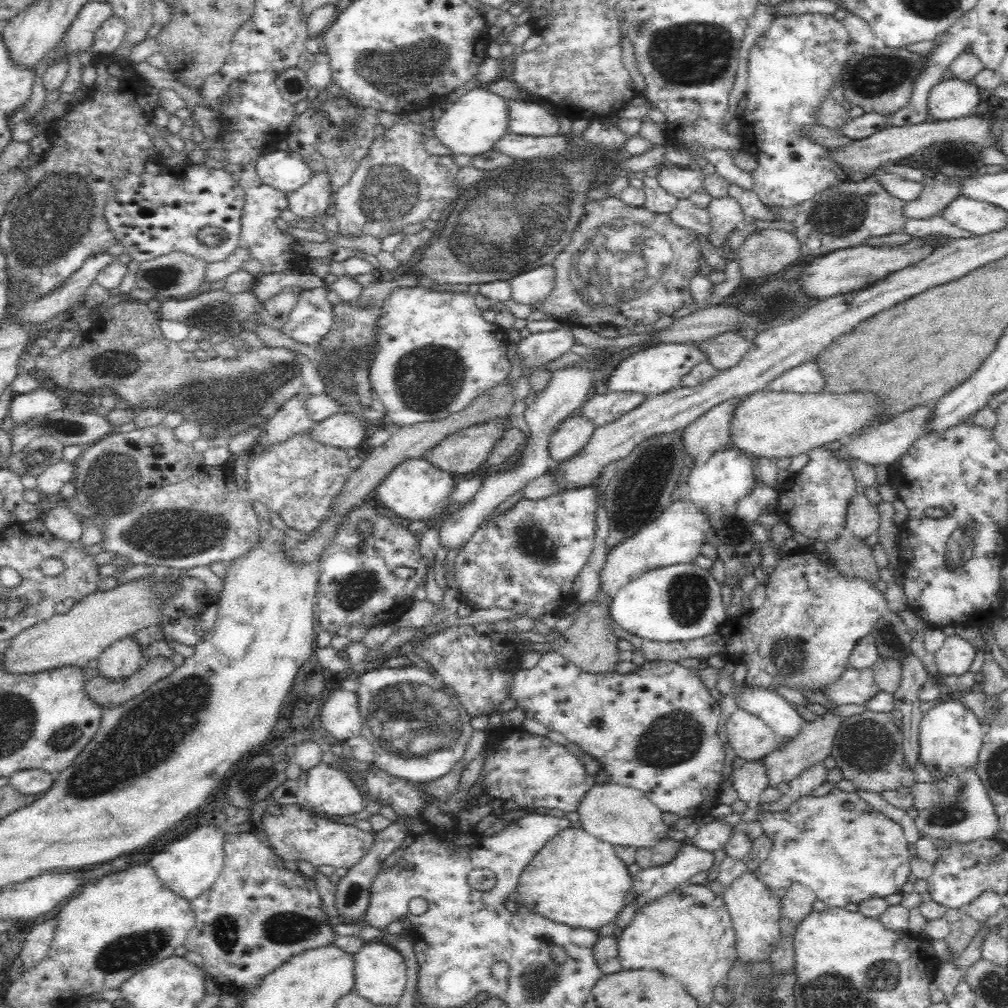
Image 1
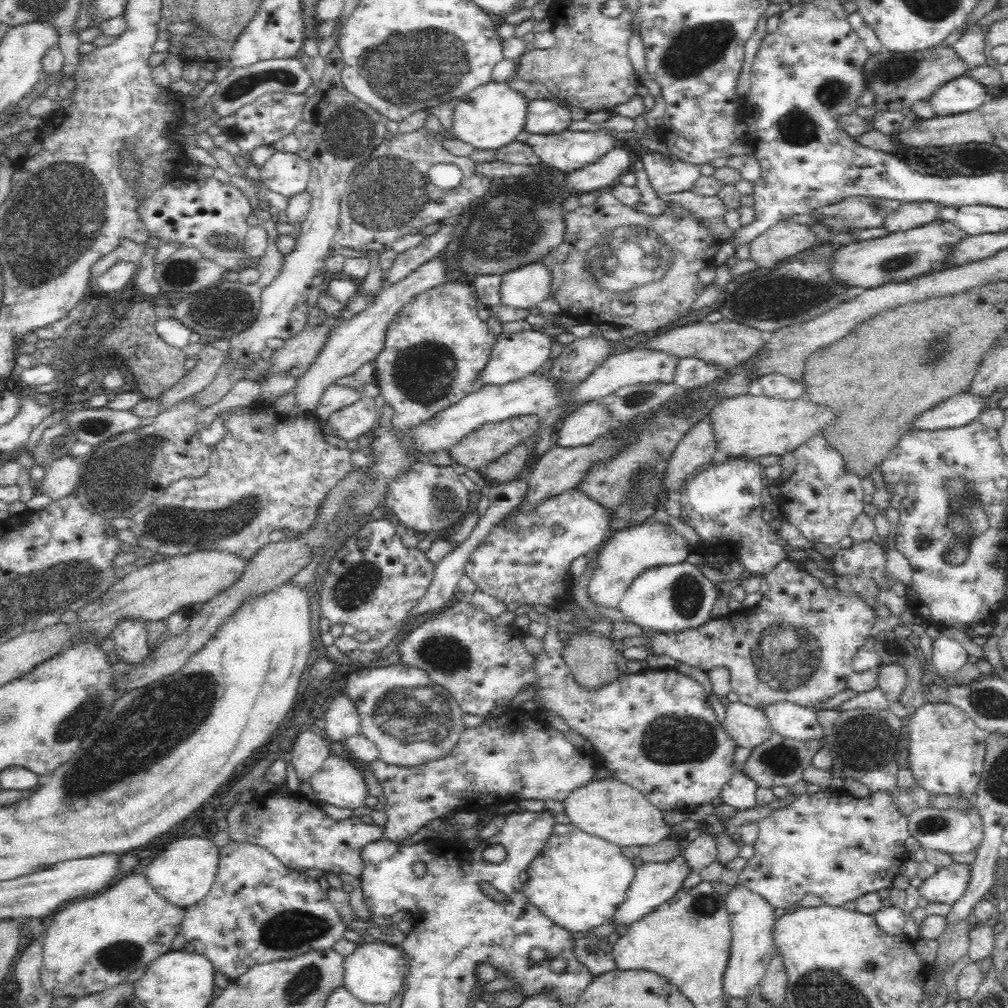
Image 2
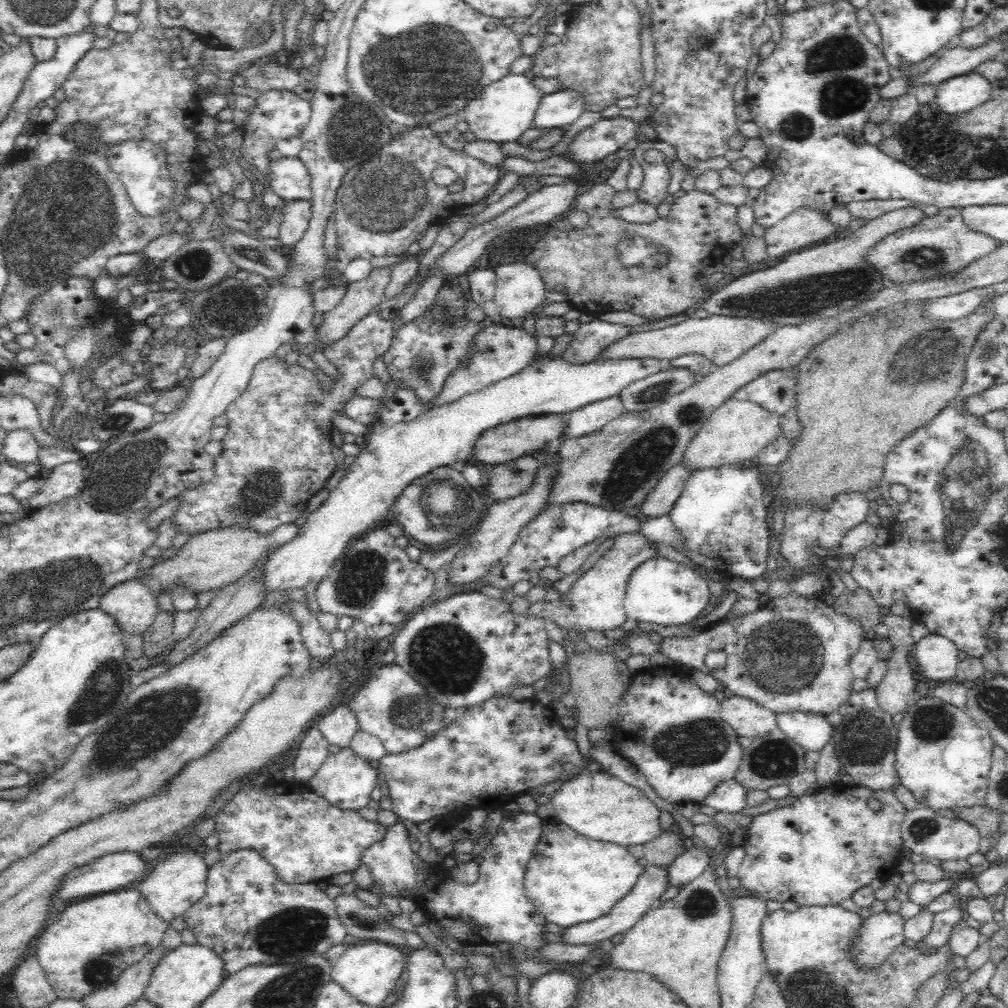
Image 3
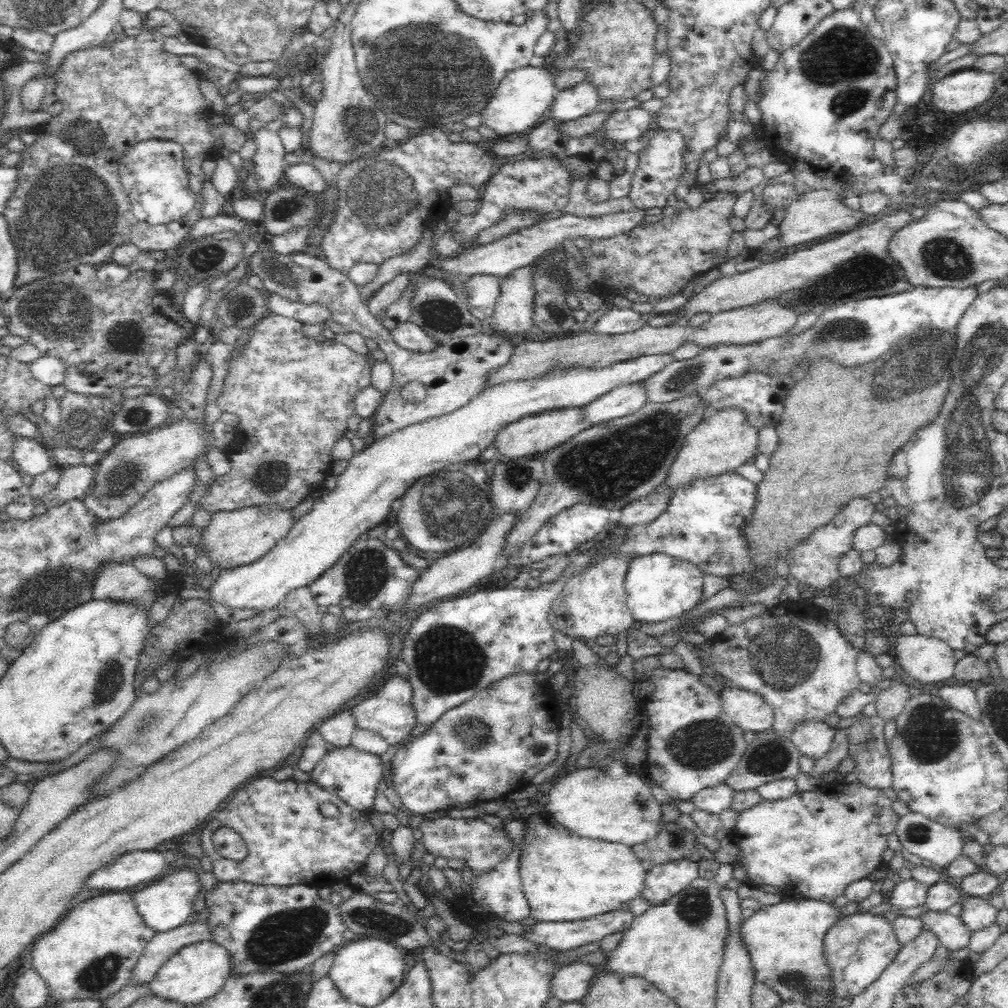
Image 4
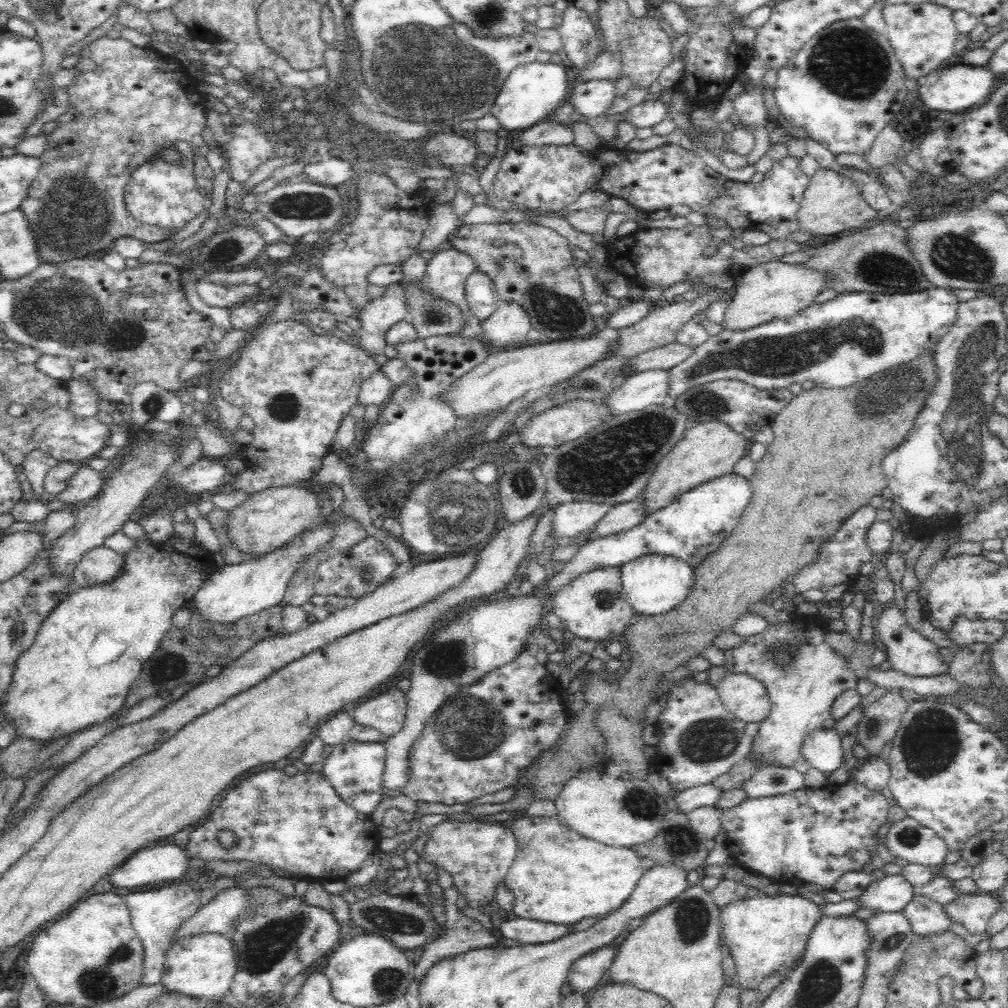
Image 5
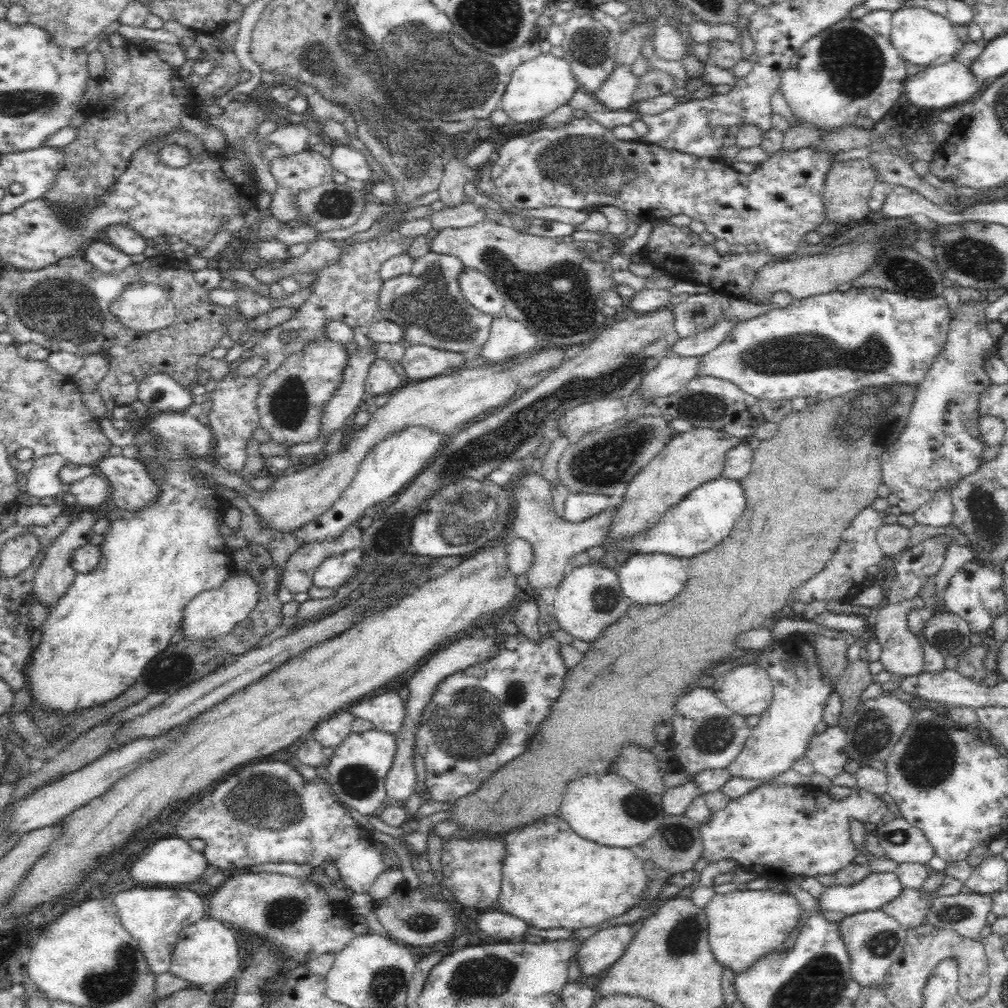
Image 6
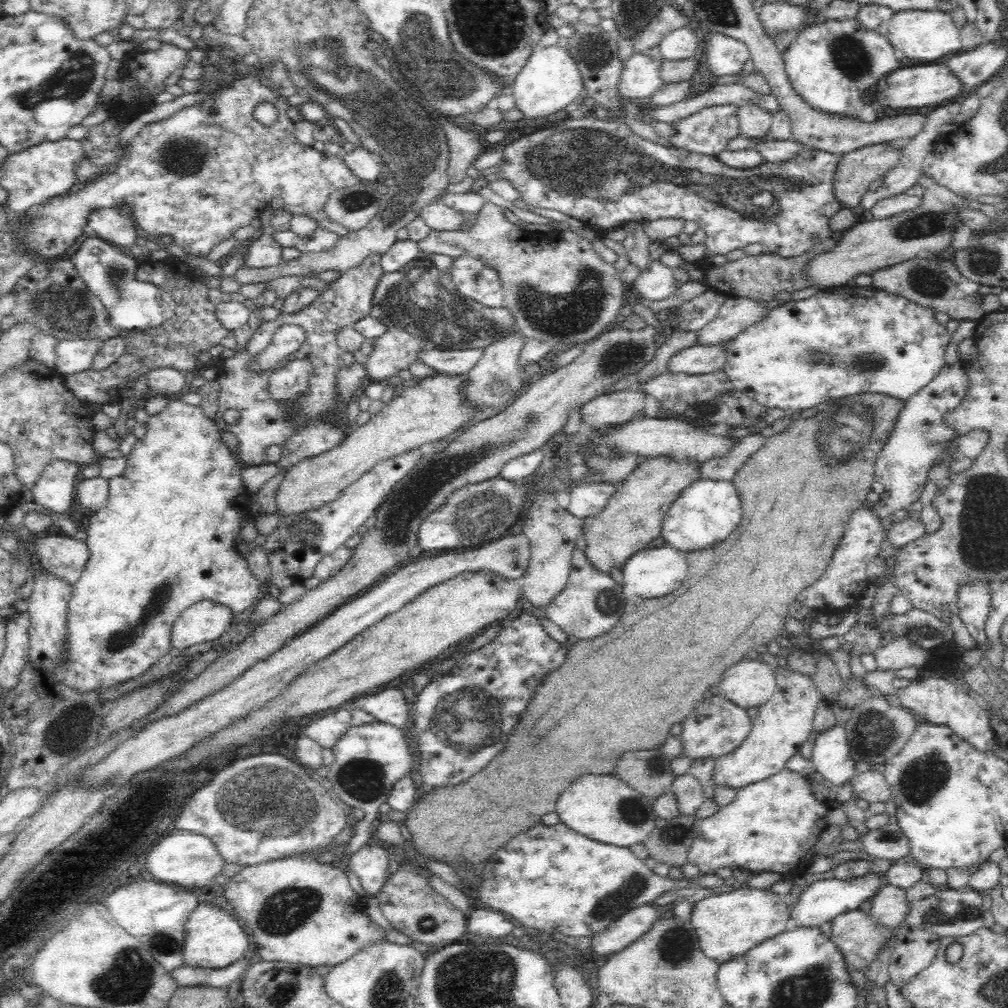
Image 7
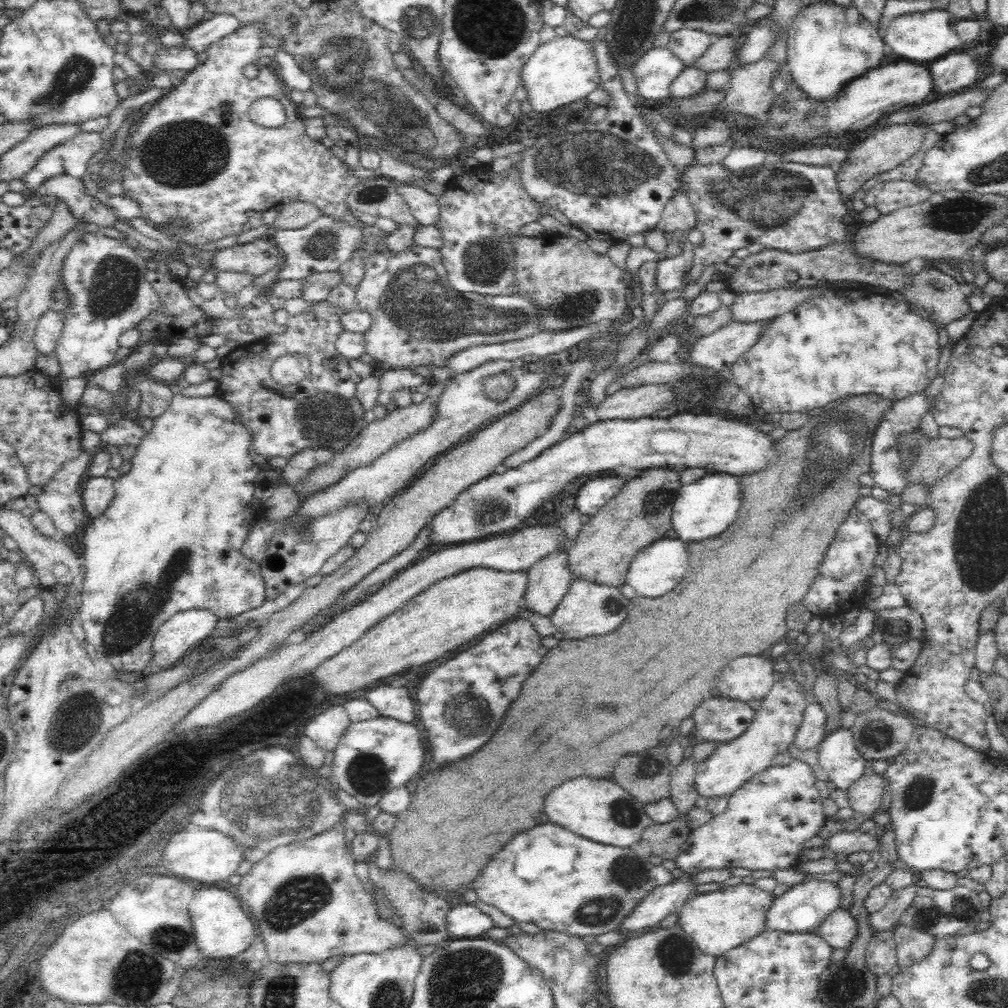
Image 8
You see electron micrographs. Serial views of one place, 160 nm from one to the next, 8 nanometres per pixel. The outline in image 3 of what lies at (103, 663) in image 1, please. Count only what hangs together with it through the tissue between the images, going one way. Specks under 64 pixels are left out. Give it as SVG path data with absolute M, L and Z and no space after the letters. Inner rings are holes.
M137 577L108 590L99 608L116 619L126 635L143 634L160 612L157 596Z

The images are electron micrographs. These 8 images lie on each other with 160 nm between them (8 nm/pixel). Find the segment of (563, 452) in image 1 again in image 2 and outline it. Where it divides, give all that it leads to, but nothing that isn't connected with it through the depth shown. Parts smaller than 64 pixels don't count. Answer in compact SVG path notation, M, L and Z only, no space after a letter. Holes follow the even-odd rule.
M598 400L578 404L562 417L555 444L566 448L589 445L615 425L610 411Z

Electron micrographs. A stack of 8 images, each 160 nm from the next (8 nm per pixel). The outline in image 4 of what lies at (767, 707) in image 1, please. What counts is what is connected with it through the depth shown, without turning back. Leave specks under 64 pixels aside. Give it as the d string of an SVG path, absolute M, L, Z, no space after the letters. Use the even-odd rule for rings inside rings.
M808 721L795 728L791 741L801 755L816 760L831 749L834 733L835 727L830 727L824 721Z

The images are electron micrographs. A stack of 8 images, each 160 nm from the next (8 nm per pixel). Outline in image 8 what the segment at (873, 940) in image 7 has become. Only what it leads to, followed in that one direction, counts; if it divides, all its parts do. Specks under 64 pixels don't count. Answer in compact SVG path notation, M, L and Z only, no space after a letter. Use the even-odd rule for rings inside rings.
M838 908L825 916L824 920L820 922L818 930L821 937L832 948L846 949L856 938L858 925L850 911Z

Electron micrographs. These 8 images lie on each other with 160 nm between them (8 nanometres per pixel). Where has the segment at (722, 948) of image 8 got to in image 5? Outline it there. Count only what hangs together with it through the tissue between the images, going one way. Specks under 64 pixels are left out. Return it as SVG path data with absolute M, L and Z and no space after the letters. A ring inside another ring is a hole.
M756 895L722 904L720 917L721 946L729 950L735 962L736 983L742 989L756 989L772 972L784 972L800 960L808 934L823 914L816 903L800 895Z

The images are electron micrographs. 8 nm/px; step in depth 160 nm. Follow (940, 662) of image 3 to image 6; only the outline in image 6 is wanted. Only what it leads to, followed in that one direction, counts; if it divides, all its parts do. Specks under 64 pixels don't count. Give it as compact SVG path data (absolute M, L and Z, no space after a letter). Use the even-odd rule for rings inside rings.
M919 596L910 601L900 602L900 604L883 605L880 612L876 614L876 624L871 628L876 638L878 638L882 651L879 660L883 664L883 670L888 670L895 675L909 677L920 674L924 671L924 653L920 640L910 631L907 622L907 615L910 610L922 609L927 606Z

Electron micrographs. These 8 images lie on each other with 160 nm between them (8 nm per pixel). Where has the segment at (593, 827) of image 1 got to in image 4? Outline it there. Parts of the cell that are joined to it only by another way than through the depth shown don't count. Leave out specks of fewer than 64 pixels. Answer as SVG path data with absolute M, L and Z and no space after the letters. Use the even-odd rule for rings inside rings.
M595 765L576 768L564 774L549 789L548 814L568 830L606 842L618 842L629 847L655 838L661 829L661 803L650 793L650 788L635 773L624 773L616 778L606 777Z

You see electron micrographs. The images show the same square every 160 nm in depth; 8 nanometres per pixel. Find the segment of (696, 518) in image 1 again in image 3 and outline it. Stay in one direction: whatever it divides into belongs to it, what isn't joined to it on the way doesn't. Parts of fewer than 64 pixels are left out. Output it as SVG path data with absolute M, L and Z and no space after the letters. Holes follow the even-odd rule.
M640 533L619 534L613 546L592 566L581 574L569 590L554 602L540 601L531 604L530 614L535 614L546 621L551 621L560 629L569 630L572 637L588 631L604 633L614 629L622 629L627 614L623 606L625 590L632 572L650 558L658 554L652 549L650 541Z

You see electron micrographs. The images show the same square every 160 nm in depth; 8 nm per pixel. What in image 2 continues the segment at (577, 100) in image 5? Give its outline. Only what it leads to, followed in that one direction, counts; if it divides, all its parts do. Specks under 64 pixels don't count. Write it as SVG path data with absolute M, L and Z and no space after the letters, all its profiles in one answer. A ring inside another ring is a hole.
M535 99L528 104L528 116L526 118L525 132L543 135L552 135L563 132L573 121L571 110L559 104L560 99Z

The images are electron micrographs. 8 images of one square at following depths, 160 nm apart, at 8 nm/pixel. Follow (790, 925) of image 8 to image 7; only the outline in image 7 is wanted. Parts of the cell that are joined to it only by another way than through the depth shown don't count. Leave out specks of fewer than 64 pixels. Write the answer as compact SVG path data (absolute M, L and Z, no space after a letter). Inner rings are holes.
M869 872L867 875L857 879L840 880L839 878L821 879L812 882L806 890L802 891L797 900L788 908L788 922L790 928L796 927L819 927L824 922L830 922L838 914L843 912L858 909L858 906L866 900L872 898L884 884L887 884L886 878L879 878L874 872Z

